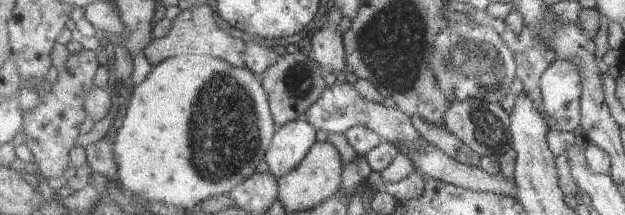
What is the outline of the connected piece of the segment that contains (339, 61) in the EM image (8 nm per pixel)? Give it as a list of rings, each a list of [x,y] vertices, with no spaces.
[[[333,23],[325,24],[325,27],[318,30],[312,37],[311,56],[324,69],[325,73],[338,72],[347,68],[346,50],[339,25]]]

